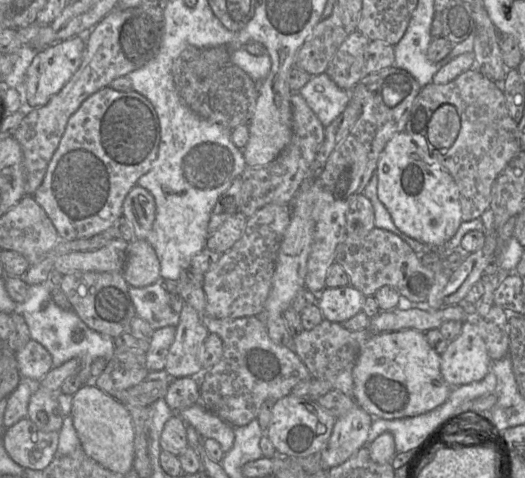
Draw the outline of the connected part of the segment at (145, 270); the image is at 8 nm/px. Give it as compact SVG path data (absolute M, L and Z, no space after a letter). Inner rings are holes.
M133 239L128 243L123 278L135 288L155 283L160 278L160 262L154 248L146 240Z

